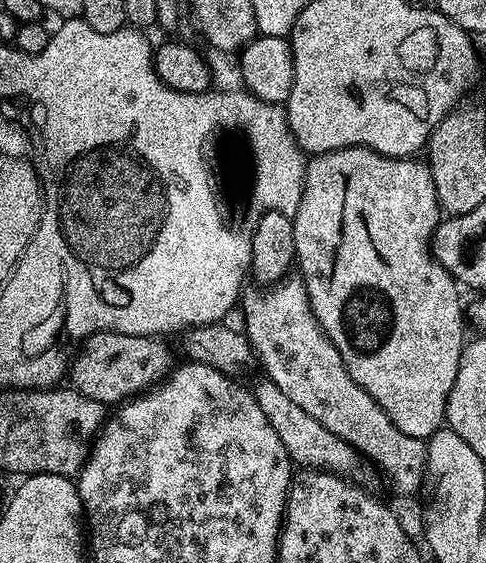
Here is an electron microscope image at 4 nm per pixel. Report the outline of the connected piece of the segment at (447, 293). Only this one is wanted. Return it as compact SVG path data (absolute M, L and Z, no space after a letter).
M349 145L346 149L336 149L330 153L318 153L306 164L305 180L301 183L301 202L293 214L293 226L295 227L295 251L297 252L296 268L299 276L305 282L305 290L311 303L311 311L319 323L321 330L331 339L335 345L335 351L343 359L351 379L371 395L375 401L387 413L392 423L404 435L411 435L422 439L428 439L437 429L446 424L445 408L447 399L451 395L451 387L455 383L455 375L459 371L459 359L461 351L467 344L465 329L467 321L463 316L463 301L457 294L458 282L452 275L433 258L431 242L433 232L437 230L437 222L442 220L443 210L437 202L437 192L433 176L428 164L421 159L407 157L388 157L368 149L362 145Z

